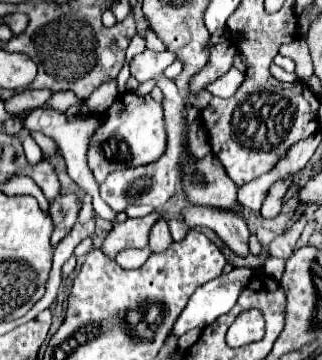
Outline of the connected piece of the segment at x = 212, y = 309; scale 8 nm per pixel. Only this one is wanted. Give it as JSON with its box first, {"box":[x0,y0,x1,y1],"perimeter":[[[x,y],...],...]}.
{"box":[171,268,253,336],"perimeter":[[[233,268],[231,272],[221,274],[215,280],[209,280],[209,284],[197,288],[171,332],[181,336],[191,328],[205,328],[205,324],[213,324],[213,320],[227,314],[235,306],[241,288],[245,288],[251,274],[253,272],[249,268]]]}

